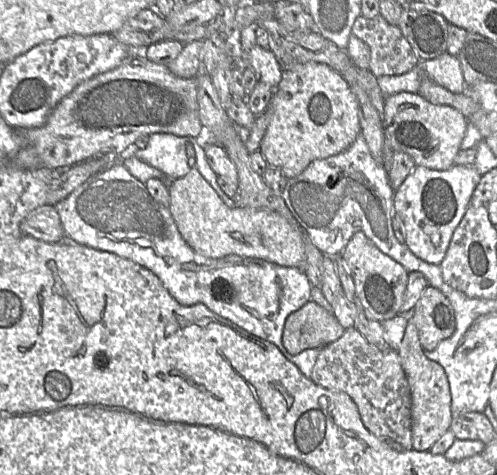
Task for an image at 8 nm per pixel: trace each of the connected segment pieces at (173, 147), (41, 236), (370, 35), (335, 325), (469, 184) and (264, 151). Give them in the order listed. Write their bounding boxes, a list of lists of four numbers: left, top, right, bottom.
[[120,133,239,208],[21,205,65,243],[351,14,421,78],[282,300,344,355],[393,165,481,264],[259,62,361,179]]

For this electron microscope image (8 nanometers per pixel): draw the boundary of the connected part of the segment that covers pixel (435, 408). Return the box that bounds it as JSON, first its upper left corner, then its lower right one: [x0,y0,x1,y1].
[397,314,452,451]

